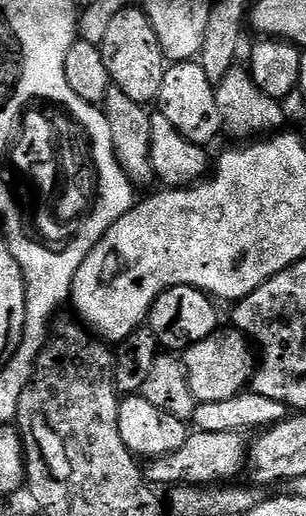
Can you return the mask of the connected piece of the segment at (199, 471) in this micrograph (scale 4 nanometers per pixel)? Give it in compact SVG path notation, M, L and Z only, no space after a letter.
M194 430L183 441L180 449L175 449L175 453L164 455L158 459L148 460L143 474L150 484L158 488L172 488L174 485L184 485L186 487L203 487L206 485L219 485L224 481L229 481L232 475L237 475L246 470L249 462L250 444L245 443L246 436L239 431L231 433L203 433Z

